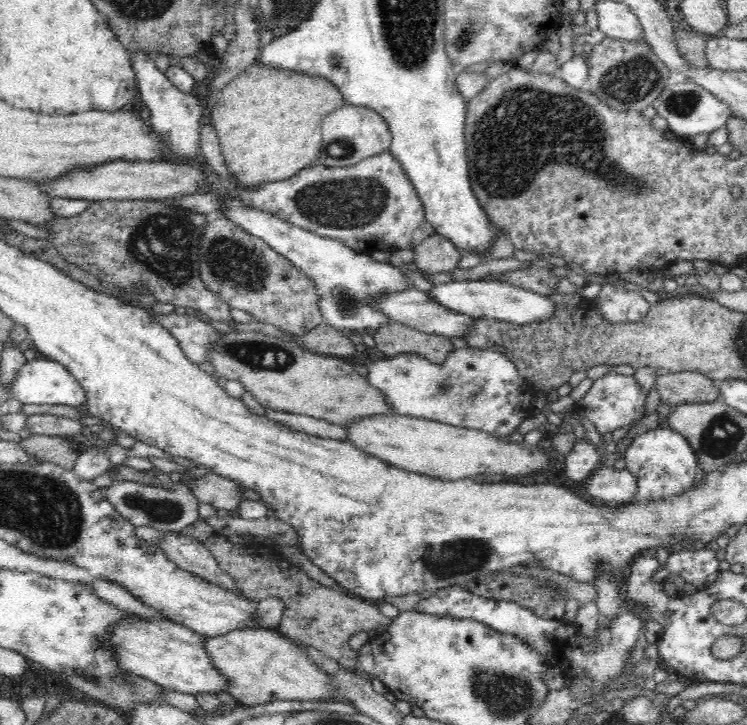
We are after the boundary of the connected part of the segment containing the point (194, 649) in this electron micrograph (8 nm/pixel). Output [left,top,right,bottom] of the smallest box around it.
[107,616,228,696]

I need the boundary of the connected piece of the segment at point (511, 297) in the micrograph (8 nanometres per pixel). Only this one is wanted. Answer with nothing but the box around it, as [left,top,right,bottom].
[427,281,555,324]

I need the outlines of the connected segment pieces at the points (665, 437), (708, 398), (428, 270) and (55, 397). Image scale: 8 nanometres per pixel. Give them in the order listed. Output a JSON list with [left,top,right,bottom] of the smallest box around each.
[[623,428,699,502],[655,371,720,406],[414,234,461,275],[10,356,86,410]]

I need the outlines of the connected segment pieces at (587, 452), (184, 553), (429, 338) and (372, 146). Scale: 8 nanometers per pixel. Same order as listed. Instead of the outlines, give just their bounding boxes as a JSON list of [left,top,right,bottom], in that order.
[[564,438,603,482],[158,533,241,594],[373,322,455,364],[314,104,391,167]]

